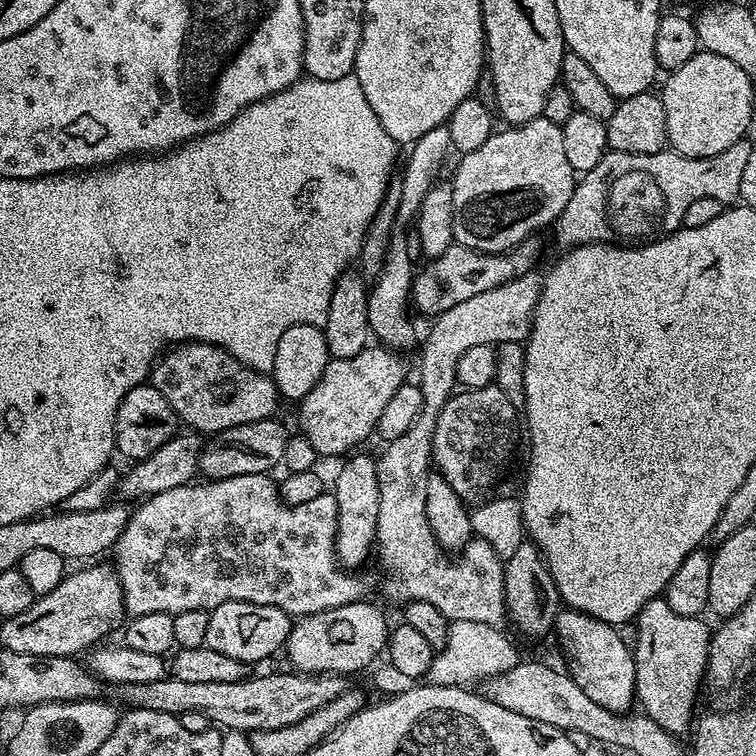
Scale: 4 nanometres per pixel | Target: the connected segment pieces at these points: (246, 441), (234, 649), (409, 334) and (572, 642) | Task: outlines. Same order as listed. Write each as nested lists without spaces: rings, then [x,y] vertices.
[[[279,419],[259,420],[217,432],[203,445],[200,454],[201,477],[208,480],[238,478],[242,474],[268,474],[281,467],[282,450],[286,450],[290,432],[279,424]]]
[[[222,602],[222,606],[211,609],[208,617],[210,626],[206,629],[206,645],[226,650],[230,658],[245,662],[264,660],[285,647],[294,623],[278,606],[258,606],[258,602]]]
[[[439,124],[434,126],[434,130],[429,130],[427,134],[422,134],[422,138],[418,138],[407,149],[408,161],[403,161],[402,171],[398,176],[398,183],[401,186],[402,197],[400,197],[400,205],[394,220],[394,225],[390,230],[389,249],[386,250],[386,262],[382,266],[382,270],[376,275],[371,283],[368,293],[368,331],[373,337],[376,336],[381,345],[385,348],[393,350],[405,350],[404,348],[415,349],[418,344],[418,336],[416,340],[416,324],[412,321],[412,316],[408,313],[408,308],[412,304],[412,282],[414,279],[414,267],[412,268],[412,256],[408,253],[408,236],[410,240],[410,227],[413,225],[416,217],[420,213],[422,200],[426,194],[432,189],[433,184],[437,183],[440,172],[440,167],[444,164],[444,159],[447,158],[448,152],[453,151],[452,143],[450,142],[450,130],[447,124]]]
[[[561,607],[556,616],[554,625],[554,637],[560,643],[560,652],[564,655],[566,671],[569,676],[578,682],[578,687],[587,694],[592,701],[598,702],[598,706],[604,706],[611,712],[627,713],[631,704],[636,700],[636,663],[632,657],[633,649],[620,637],[619,627],[602,622],[590,614],[580,612],[576,608]]]

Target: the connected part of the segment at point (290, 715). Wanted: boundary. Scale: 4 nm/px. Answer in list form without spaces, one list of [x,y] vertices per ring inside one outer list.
[[[295,670],[287,671],[268,672],[265,676],[252,674],[238,682],[182,682],[165,678],[158,682],[118,684],[114,692],[117,701],[125,700],[125,705],[131,708],[158,710],[179,717],[193,712],[205,716],[209,725],[217,729],[251,734],[258,730],[294,726],[294,722],[302,722],[306,714],[314,714],[318,706],[334,702],[334,698],[338,698],[338,694],[342,694],[346,687],[343,675],[309,675]]]

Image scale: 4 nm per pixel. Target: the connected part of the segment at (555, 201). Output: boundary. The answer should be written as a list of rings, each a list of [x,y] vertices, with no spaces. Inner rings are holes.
[[[545,116],[534,118],[525,124],[517,124],[515,126],[508,126],[503,129],[493,131],[490,138],[486,138],[486,143],[478,146],[478,150],[470,150],[463,153],[459,157],[460,165],[456,168],[456,173],[450,177],[452,186],[452,193],[454,194],[454,234],[452,235],[453,241],[467,248],[473,248],[479,252],[509,252],[510,249],[515,248],[524,240],[529,239],[539,228],[544,228],[551,225],[562,214],[562,210],[566,210],[566,202],[570,202],[570,194],[574,194],[576,189],[576,181],[578,179],[577,173],[573,172],[570,162],[566,162],[566,149],[562,142],[562,130],[559,124],[550,122]]]

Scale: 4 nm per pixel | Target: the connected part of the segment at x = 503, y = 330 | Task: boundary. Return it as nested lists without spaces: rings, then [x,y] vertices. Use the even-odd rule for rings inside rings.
[[[533,270],[506,282],[502,286],[494,286],[494,290],[485,290],[475,298],[466,298],[466,302],[458,302],[458,306],[450,306],[450,310],[441,312],[431,321],[432,329],[428,337],[423,337],[420,352],[420,377],[418,383],[422,390],[422,408],[418,418],[410,425],[410,430],[402,434],[402,438],[394,438],[383,445],[384,453],[376,460],[378,476],[378,520],[375,551],[380,551],[380,564],[384,567],[384,596],[393,600],[397,606],[403,606],[417,600],[430,602],[450,622],[486,622],[497,626],[505,623],[508,607],[504,601],[504,565],[485,540],[473,538],[459,549],[457,560],[448,560],[449,553],[440,547],[430,530],[430,522],[426,522],[426,482],[430,475],[432,463],[432,443],[434,442],[434,426],[438,426],[438,414],[442,414],[442,406],[454,395],[457,387],[456,367],[458,358],[470,350],[470,346],[491,344],[499,346],[506,342],[524,342],[528,339],[528,331],[532,328],[532,313],[538,306],[542,276]]]

